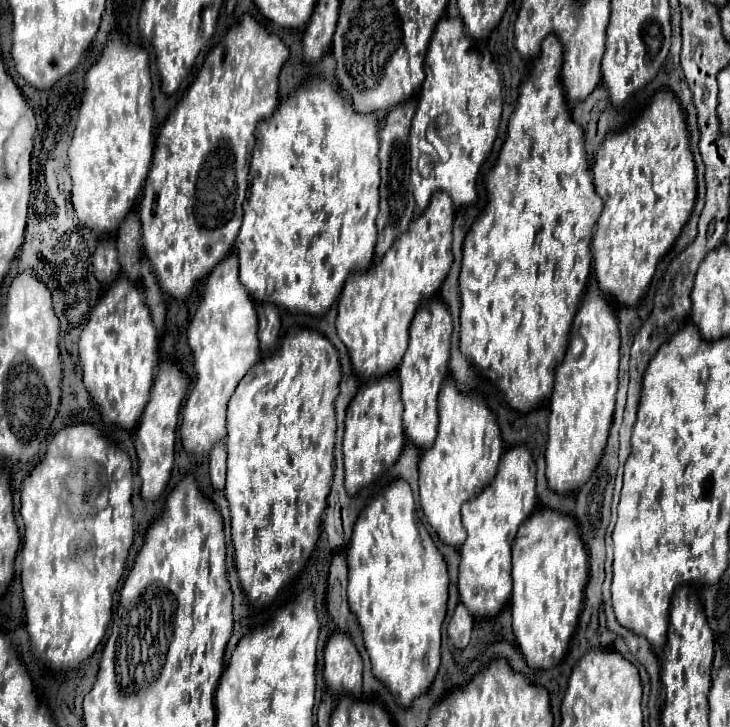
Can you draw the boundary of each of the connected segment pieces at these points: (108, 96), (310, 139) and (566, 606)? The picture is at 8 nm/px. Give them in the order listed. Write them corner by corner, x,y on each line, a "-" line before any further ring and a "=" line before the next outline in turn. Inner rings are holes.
112,32
102,58
86,74
86,92
68,150
74,210
80,222
98,234
114,234
134,208
154,154
148,56
144,50
120,40
120,34
=
314,78
290,94
274,112
272,118
264,120
256,128
256,146
250,162
250,194
244,202
244,220
240,234
236,238
236,254
240,262
240,282
256,302
268,302
276,308
284,308
292,314
310,314
324,316
332,302
340,298
340,290
352,270
368,270
374,262
374,244
376,244
376,214
378,214
378,184
380,184
380,162
378,162
378,120
374,114
358,114
352,104
336,92
326,80
=
540,510
520,526
512,543
512,581
510,609
518,648
528,666
554,668
568,650
588,582
588,552
572,516

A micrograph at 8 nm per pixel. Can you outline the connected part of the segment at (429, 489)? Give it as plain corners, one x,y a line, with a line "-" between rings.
450,376
440,390
438,414
440,428
436,442
432,448
420,452
420,504
440,540
454,548
460,548
466,538
460,508
472,496
480,494
480,490
484,490
488,482
492,482
496,466
504,452
504,444
496,418
488,410
486,402
478,394
462,396

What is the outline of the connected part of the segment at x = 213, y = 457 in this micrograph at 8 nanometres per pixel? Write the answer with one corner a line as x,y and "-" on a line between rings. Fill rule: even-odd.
218,444
210,452
210,476
212,488
222,490
226,482
226,444

